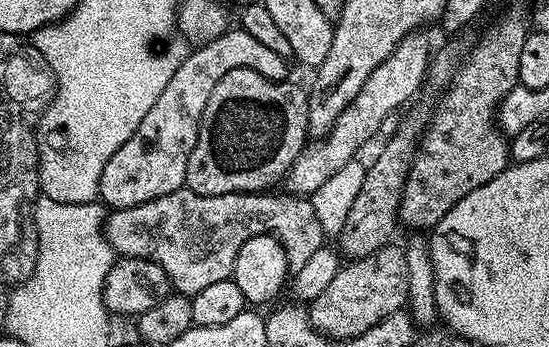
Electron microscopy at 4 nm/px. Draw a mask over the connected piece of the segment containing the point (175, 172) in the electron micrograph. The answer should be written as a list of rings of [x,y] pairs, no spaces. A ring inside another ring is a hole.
[[[240,28],[225,30],[216,40],[191,49],[180,68],[176,68],[176,76],[168,80],[168,88],[164,88],[156,104],[148,108],[148,116],[140,120],[140,128],[136,128],[116,156],[104,164],[98,198],[113,211],[142,205],[185,187],[188,156],[192,156],[192,148],[196,148],[198,125],[208,96],[212,96],[212,88],[216,88],[232,68],[252,68],[252,72],[260,72],[260,76],[268,76],[268,80],[284,82],[288,78],[286,66],[287,59],[276,56],[272,48],[260,44],[256,36]]]

